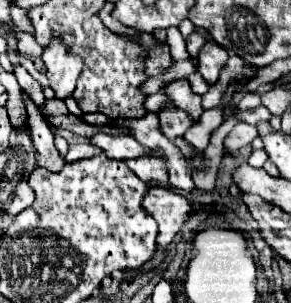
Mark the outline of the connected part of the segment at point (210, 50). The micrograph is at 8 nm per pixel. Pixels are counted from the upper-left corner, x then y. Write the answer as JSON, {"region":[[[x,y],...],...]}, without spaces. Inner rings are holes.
{"region":[[[207,40],[207,44],[201,48],[201,54],[199,54],[199,72],[203,74],[205,80],[209,82],[217,82],[219,78],[219,70],[221,66],[227,62],[229,54],[227,50],[223,50],[221,46],[217,46],[215,42]]]}

